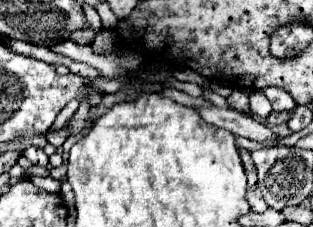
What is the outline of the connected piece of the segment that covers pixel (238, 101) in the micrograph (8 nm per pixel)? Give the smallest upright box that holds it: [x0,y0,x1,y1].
[228,90,250,114]

